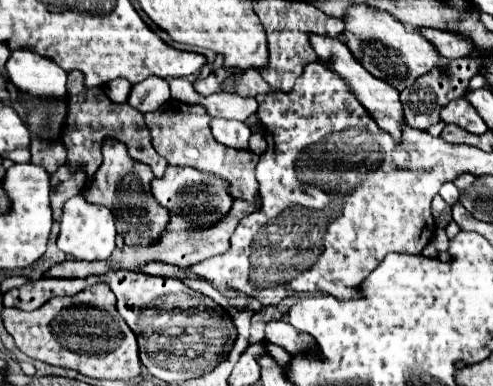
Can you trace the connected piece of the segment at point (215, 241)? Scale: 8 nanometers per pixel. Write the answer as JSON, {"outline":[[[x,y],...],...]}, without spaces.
{"outline":[[[236,199],[232,203],[232,209],[228,211],[226,219],[220,219],[218,223],[214,223],[214,227],[206,229],[206,231],[200,231],[200,233],[192,233],[192,231],[182,231],[182,233],[164,233],[156,243],[152,243],[149,246],[142,245],[129,245],[137,246],[126,247],[120,251],[116,249],[114,251],[114,259],[116,259],[116,269],[138,269],[140,265],[145,265],[148,261],[162,261],[162,263],[168,263],[168,265],[176,265],[176,267],[190,267],[190,265],[196,265],[208,257],[214,257],[218,253],[224,253],[228,247],[230,247],[230,237],[236,229],[236,225],[240,223],[240,219],[248,213],[254,211],[254,205],[242,201],[242,199]]]}

